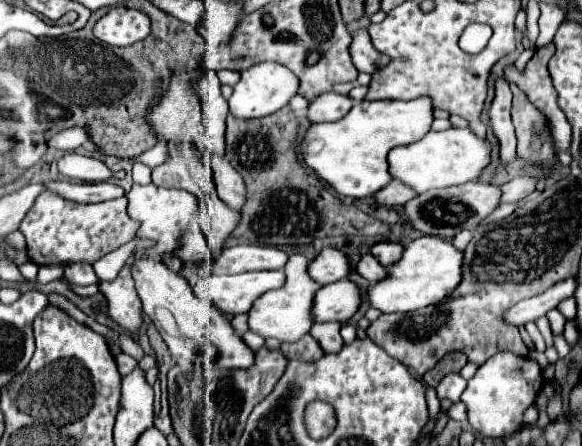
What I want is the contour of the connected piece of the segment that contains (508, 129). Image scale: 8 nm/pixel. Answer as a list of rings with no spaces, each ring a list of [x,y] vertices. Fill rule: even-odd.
[[[495,78],[495,98],[489,108],[489,126],[499,140],[499,164],[507,166],[515,160],[515,130],[511,124],[511,90],[505,78]]]

